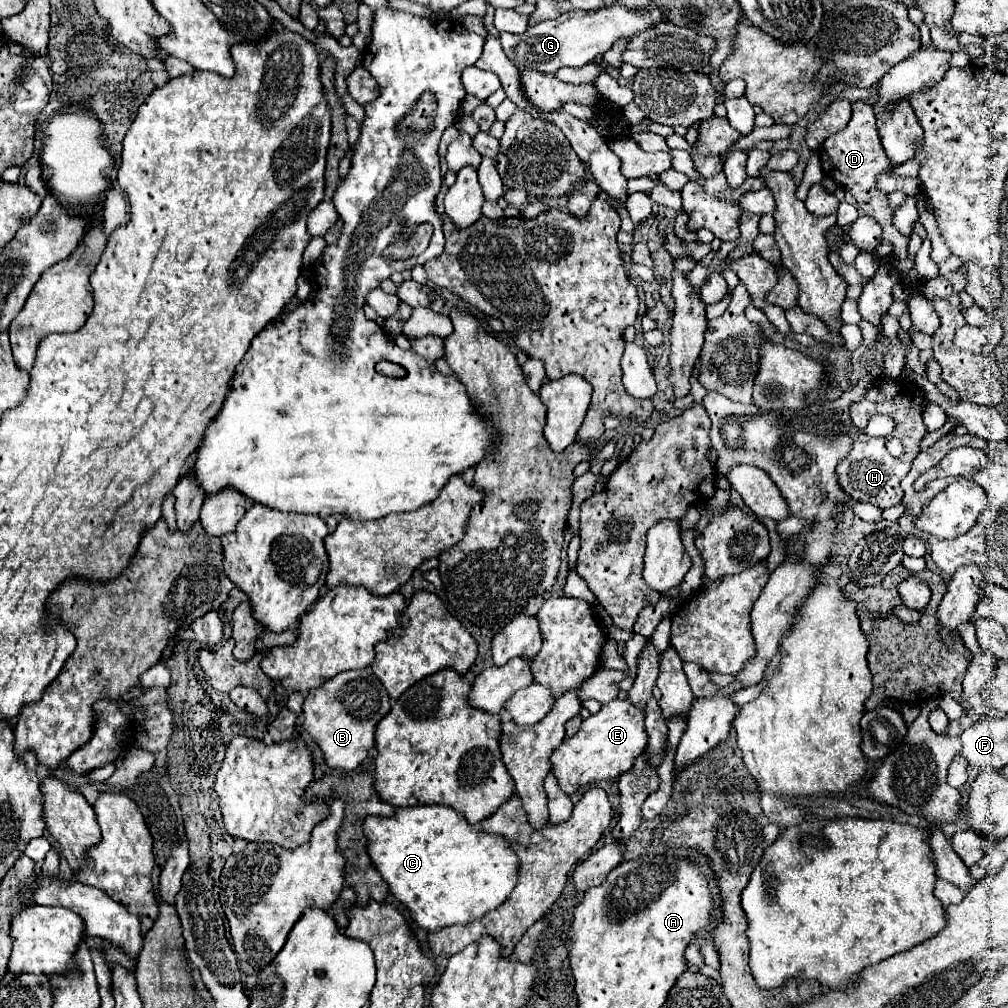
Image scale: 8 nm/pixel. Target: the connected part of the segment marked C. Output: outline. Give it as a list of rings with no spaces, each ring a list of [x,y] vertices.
[[[447,806],[399,808],[391,818],[367,816],[363,820],[363,834],[367,838],[367,854],[391,894],[409,910],[413,922],[427,932],[483,918],[501,906],[517,884],[517,854],[513,854],[509,842],[493,834],[475,832],[459,812]]]

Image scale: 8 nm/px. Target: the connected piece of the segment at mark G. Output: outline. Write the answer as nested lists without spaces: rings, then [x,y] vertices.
[[[609,4],[603,10],[583,12],[571,10],[555,20],[545,20],[537,26],[529,26],[523,34],[501,34],[501,46],[507,58],[519,70],[539,70],[545,74],[555,74],[563,66],[585,66],[593,62],[597,56],[603,56],[619,38],[631,40],[635,34],[653,28],[663,18],[657,6],[649,6],[647,10],[629,10],[619,4]]]

